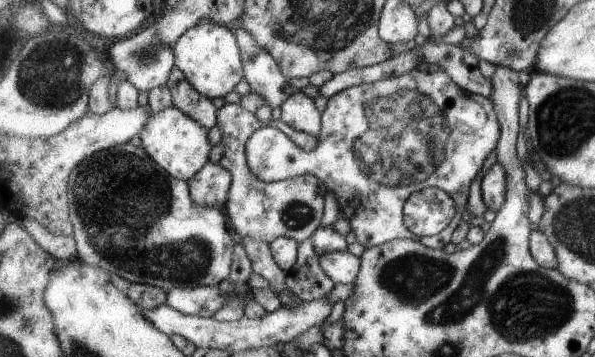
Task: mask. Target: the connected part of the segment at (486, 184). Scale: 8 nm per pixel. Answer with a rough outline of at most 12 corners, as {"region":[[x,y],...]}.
{"region":[[496,161],[482,179],[482,196],[494,214],[508,196],[508,173]]}

